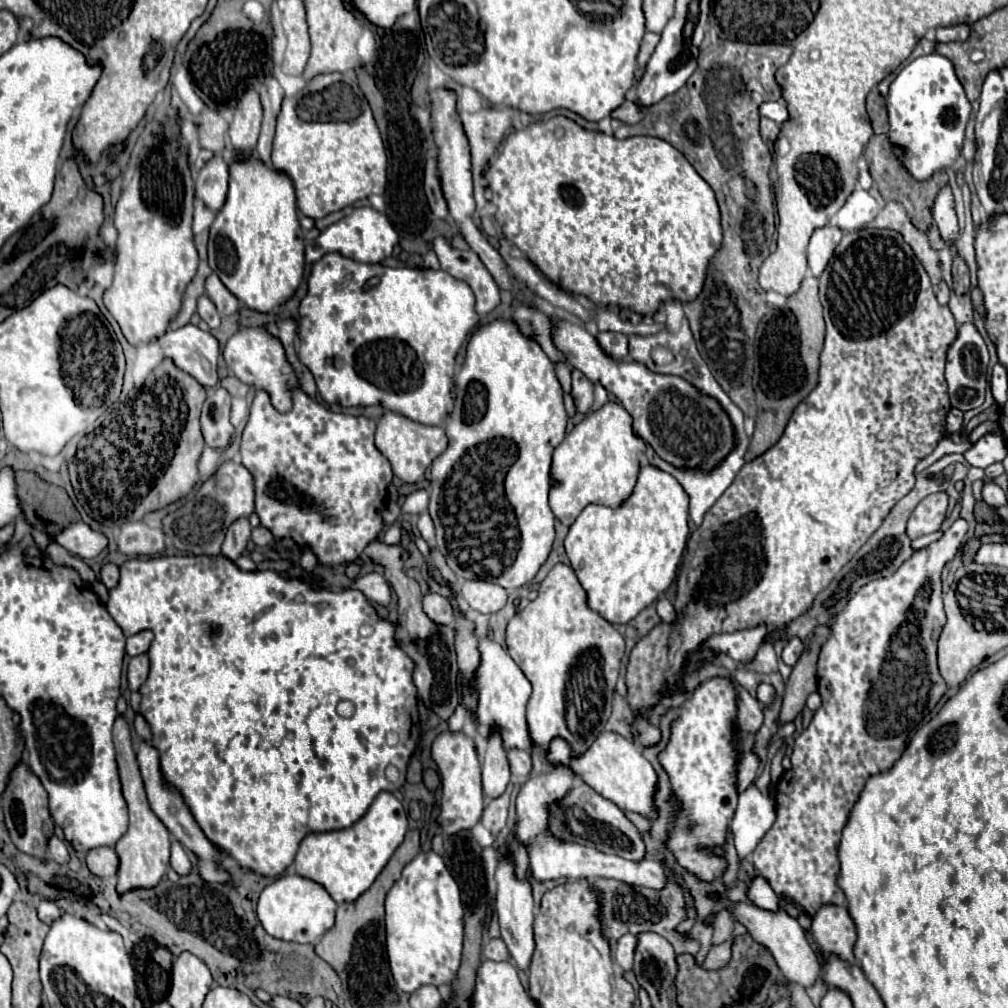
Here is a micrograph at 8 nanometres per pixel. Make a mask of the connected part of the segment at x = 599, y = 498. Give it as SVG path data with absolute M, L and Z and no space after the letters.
M610 401L594 413L588 413L566 439L554 449L550 475L556 485L550 487L550 507L554 515L564 523L572 525L580 511L590 505L620 507L630 495L640 471L640 453L646 451L646 443L634 435L632 417L628 411Z

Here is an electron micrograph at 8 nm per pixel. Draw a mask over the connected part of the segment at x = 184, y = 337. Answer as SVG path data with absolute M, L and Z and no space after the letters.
M188 323L180 329L168 329L160 339L156 339L156 343L162 347L166 359L172 359L176 363L176 367L180 367L188 375L192 375L200 385L204 385L204 387L216 387L218 385L216 367L218 367L220 345L210 333L206 333L206 331L198 329L196 325Z

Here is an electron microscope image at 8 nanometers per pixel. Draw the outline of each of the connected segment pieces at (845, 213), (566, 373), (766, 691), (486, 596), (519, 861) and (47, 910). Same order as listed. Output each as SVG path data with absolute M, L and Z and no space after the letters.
M856 185L852 195L846 199L844 207L832 217L832 223L836 227L840 227L844 233L858 231L858 229L866 227L878 215L878 211L880 211L880 207L878 207L876 199L868 191L864 191L862 187Z
M554 363L556 367L556 377L560 379L560 385L564 387L566 393L570 393L570 369L566 367L566 363Z
M760 683L758 689L756 689L756 699L764 705L764 707L770 707L776 699L776 693L774 693L774 687L768 685L768 683Z
M464 581L460 595L480 613L496 613L506 605L506 589L488 581Z
M522 843L518 845L518 857L514 859L514 863L516 863L516 873L518 873L518 877L520 877L522 873L528 873L528 865L530 865L528 849L526 849Z
M40 901L40 905L36 907L36 911L38 911L38 915L40 915L40 919L42 919L44 923L52 923L52 921L58 919L60 913L62 913L52 901Z

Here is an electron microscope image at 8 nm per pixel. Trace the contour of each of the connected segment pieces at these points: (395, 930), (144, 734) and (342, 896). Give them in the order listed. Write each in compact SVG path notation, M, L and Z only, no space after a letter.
M422 851L410 861L386 897L386 953L398 989L412 993L422 985L448 985L462 955L464 909L460 889L440 855Z
M136 715L134 729L136 729L136 733L138 733L138 737L140 737L140 739L144 739L146 743L150 743L150 739L152 739L152 733L150 733L150 729L148 729L148 725L146 725L146 719L144 719L142 715Z
M382 791L372 801L370 809L352 827L338 831L308 833L294 859L294 871L302 877L318 881L326 887L336 903L358 899L384 869L396 847L408 831L408 819L402 803L388 791Z

